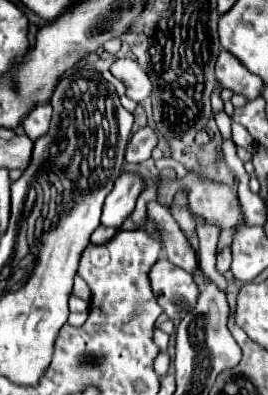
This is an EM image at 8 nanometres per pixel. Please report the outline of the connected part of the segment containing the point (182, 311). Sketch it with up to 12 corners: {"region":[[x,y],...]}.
{"region":[[168,259],[150,269],[158,305],[182,321],[200,295],[194,279]]}

